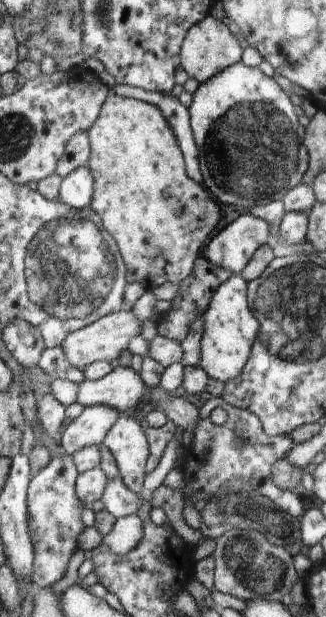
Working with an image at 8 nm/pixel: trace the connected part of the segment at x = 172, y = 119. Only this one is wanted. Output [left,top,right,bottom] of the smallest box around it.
[111,84,203,183]

